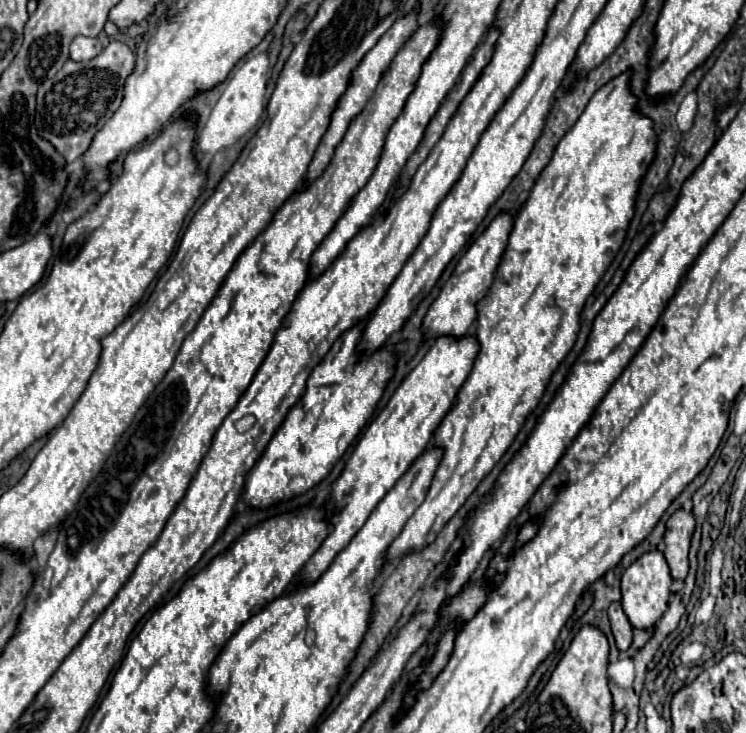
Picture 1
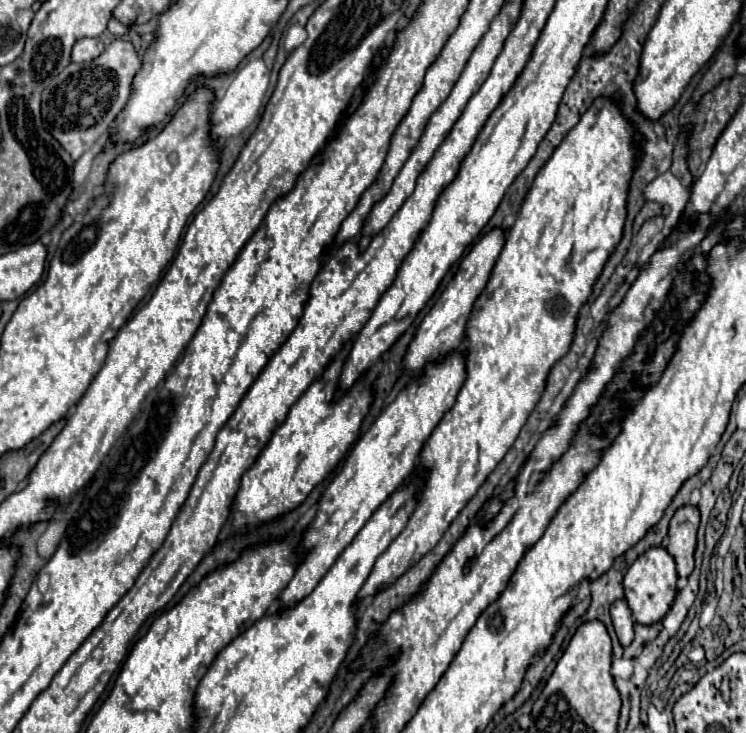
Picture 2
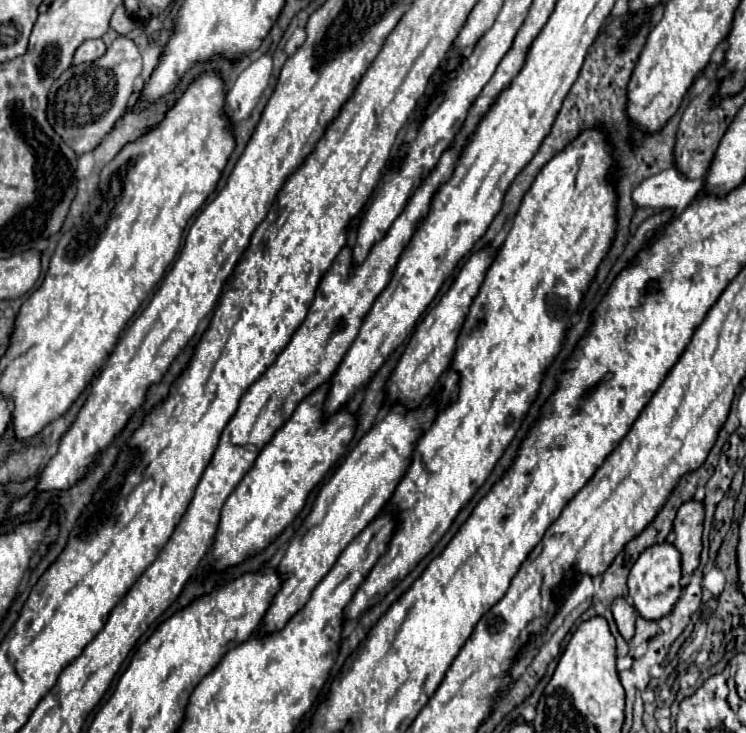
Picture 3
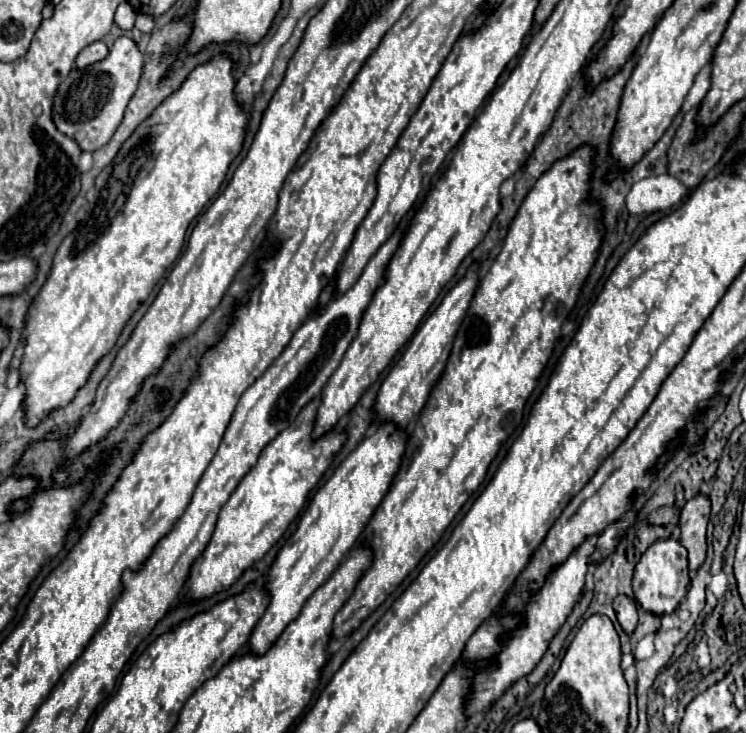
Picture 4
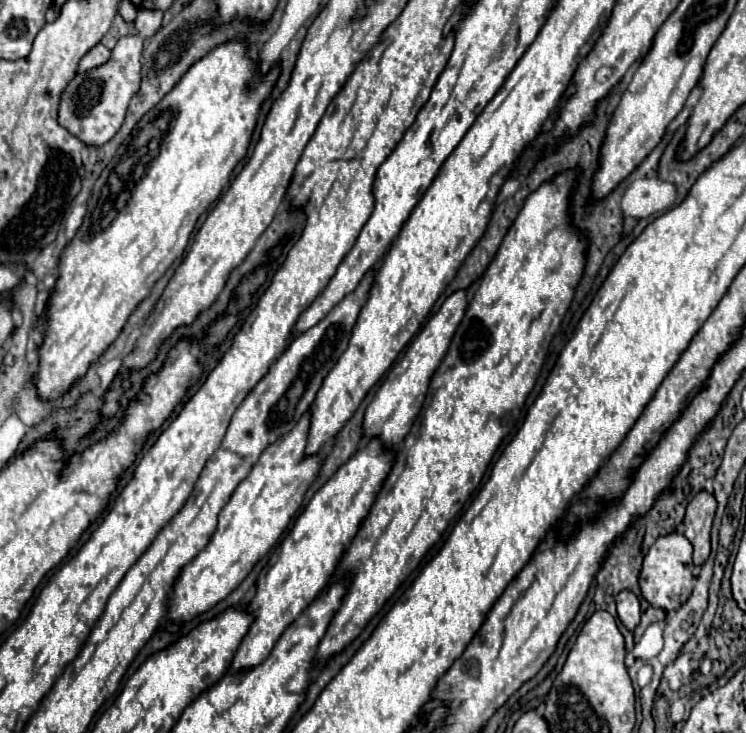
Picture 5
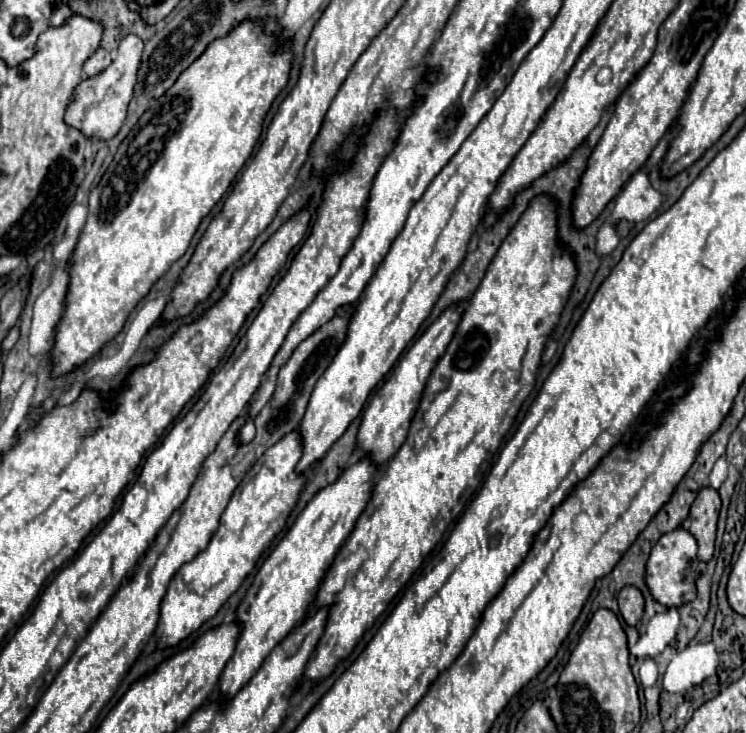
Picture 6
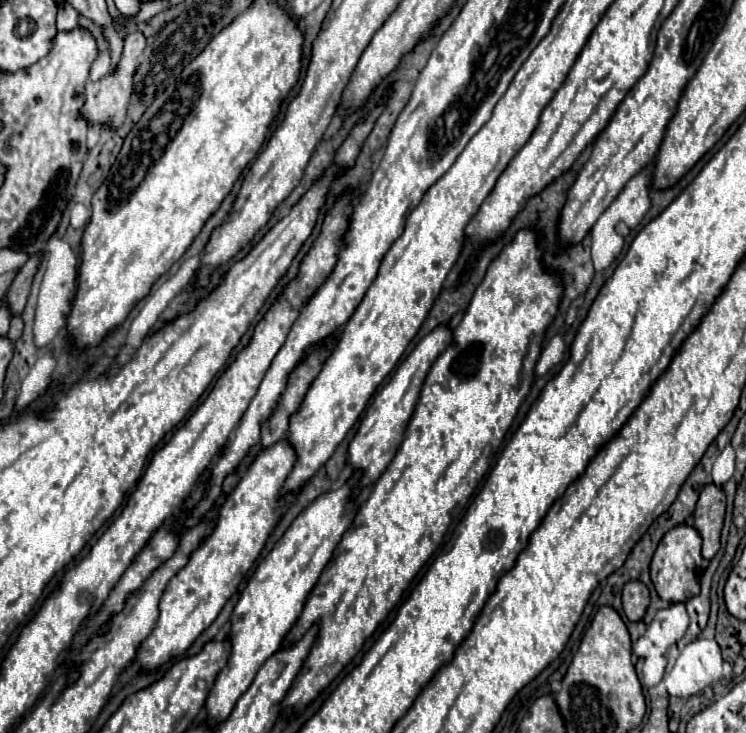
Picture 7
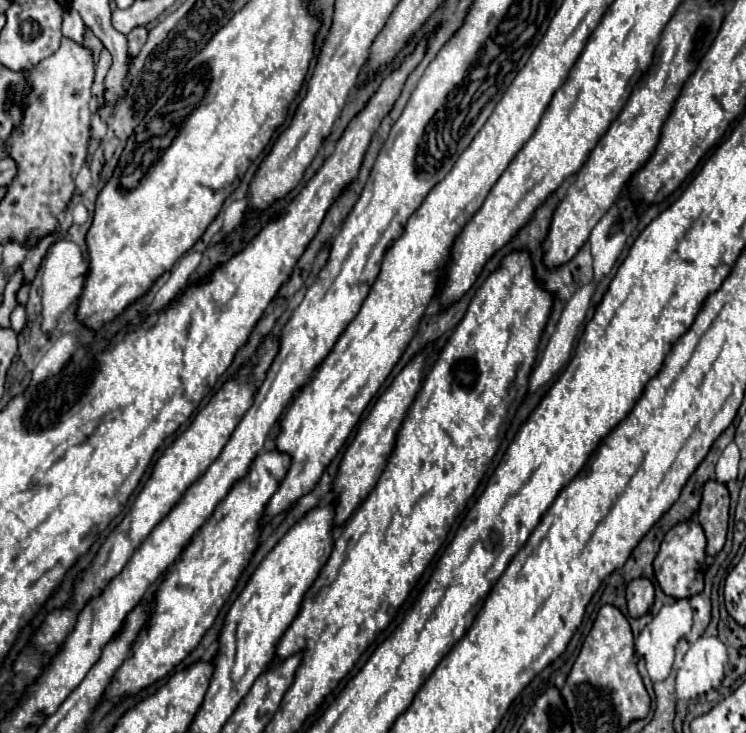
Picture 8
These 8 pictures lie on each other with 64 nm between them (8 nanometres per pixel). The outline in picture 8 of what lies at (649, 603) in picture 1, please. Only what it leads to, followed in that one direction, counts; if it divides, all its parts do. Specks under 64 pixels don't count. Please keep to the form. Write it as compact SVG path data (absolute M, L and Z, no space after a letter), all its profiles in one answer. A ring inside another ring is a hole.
M684 520L676 524L664 536L660 552L654 560L654 574L662 590L674 598L690 598L694 594L700 594L704 590L704 572L708 568L706 556L708 556L706 554L706 534L700 522Z

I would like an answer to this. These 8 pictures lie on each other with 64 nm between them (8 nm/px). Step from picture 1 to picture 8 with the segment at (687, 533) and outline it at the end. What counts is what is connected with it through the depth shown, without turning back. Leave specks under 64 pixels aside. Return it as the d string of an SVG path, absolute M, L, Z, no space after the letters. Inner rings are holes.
M708 480L704 484L704 494L702 494L698 516L708 538L706 552L710 556L716 556L724 548L726 534L728 534L730 494L728 494L726 484L718 480Z

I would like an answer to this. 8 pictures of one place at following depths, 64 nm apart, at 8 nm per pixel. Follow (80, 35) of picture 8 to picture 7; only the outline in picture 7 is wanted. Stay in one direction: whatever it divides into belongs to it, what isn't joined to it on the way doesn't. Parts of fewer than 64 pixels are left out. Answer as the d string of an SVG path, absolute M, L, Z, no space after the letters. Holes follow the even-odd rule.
M62 4L60 10L58 10L58 20L56 20L56 26L60 32L68 32L68 30L76 30L76 26L80 26L80 20L78 20L78 12L70 6L70 4Z

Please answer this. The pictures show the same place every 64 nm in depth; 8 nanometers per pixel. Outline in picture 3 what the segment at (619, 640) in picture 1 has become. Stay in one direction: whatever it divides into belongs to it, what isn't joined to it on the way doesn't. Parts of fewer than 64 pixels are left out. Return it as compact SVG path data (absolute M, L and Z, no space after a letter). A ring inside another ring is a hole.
M616 598L612 602L612 614L614 614L614 620L618 624L620 634L626 640L630 640L632 634L634 634L634 624L636 624L636 610L634 610L634 606L626 598Z

